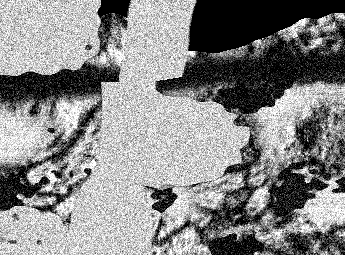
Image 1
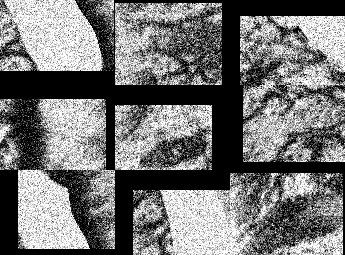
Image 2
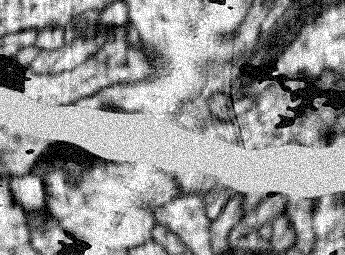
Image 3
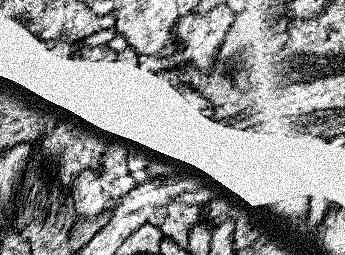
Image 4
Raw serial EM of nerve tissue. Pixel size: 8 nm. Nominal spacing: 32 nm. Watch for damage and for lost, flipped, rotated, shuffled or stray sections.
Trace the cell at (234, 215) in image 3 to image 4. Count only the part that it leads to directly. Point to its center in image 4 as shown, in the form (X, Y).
(221, 253)

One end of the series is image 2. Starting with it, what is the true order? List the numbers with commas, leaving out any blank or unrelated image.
2, 4, 1, 3

